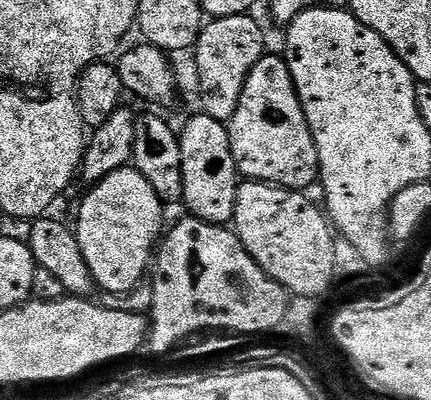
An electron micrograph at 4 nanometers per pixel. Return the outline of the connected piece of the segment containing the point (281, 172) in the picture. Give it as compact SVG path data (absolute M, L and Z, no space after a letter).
M283 56L260 58L246 79L238 111L234 111L227 127L230 151L241 178L297 191L308 191L317 184L320 164L314 135L306 123L304 108Z

